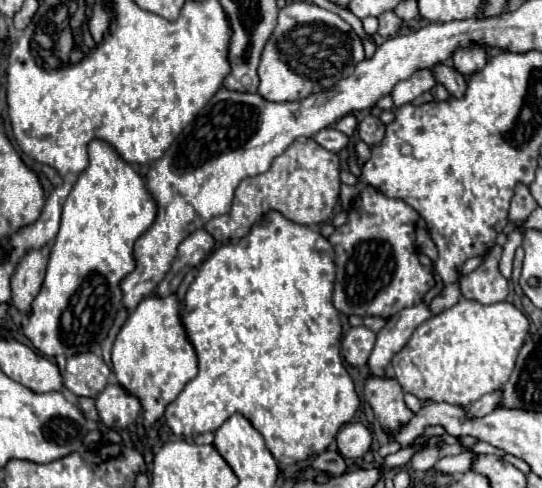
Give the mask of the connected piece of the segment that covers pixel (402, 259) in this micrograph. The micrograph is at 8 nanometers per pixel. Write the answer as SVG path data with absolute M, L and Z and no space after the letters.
M375 187L359 193L349 209L349 221L329 237L337 259L337 279L333 305L343 315L391 317L405 307L421 303L423 295L435 285L433 271L423 267L415 249L415 223L419 213L403 199L385 197Z

